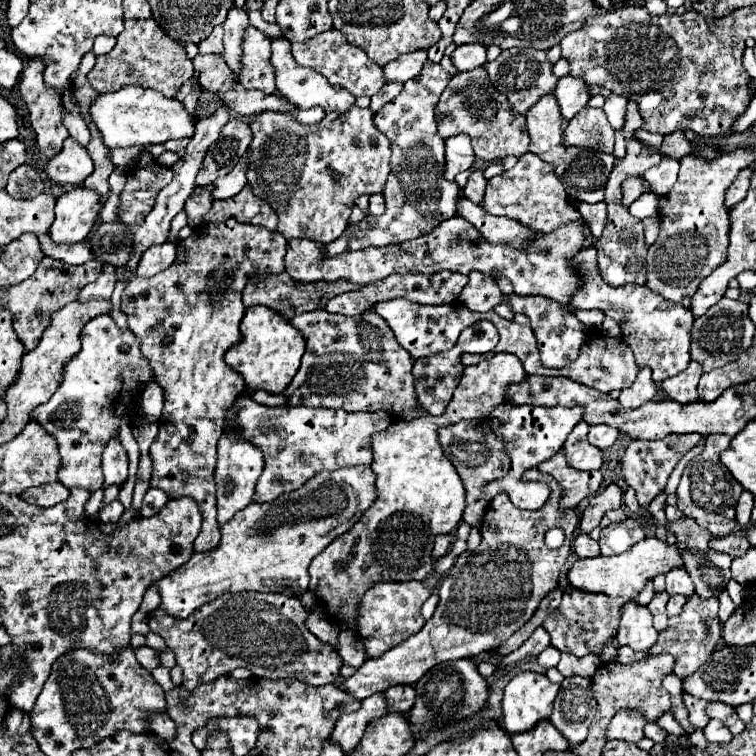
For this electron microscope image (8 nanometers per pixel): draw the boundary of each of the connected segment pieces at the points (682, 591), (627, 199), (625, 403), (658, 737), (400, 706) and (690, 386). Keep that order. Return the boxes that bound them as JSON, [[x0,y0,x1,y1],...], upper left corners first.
[[666,567,694,597],[622,175,654,207],[620,369,658,409],[644,723,666,743],[384,685,416,713],[662,361,704,403]]

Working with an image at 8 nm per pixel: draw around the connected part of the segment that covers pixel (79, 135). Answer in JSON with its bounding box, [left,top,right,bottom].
[62,109,90,147]

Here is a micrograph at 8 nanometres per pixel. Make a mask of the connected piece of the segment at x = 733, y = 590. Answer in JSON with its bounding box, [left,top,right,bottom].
[726,581,744,607]

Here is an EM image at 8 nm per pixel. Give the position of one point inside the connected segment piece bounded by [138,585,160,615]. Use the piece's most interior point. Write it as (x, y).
(150, 602)

